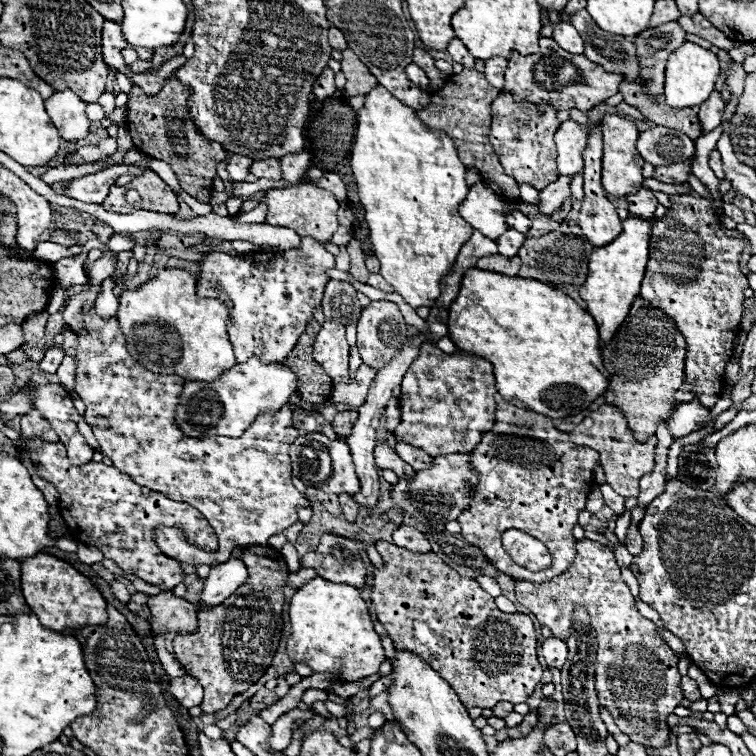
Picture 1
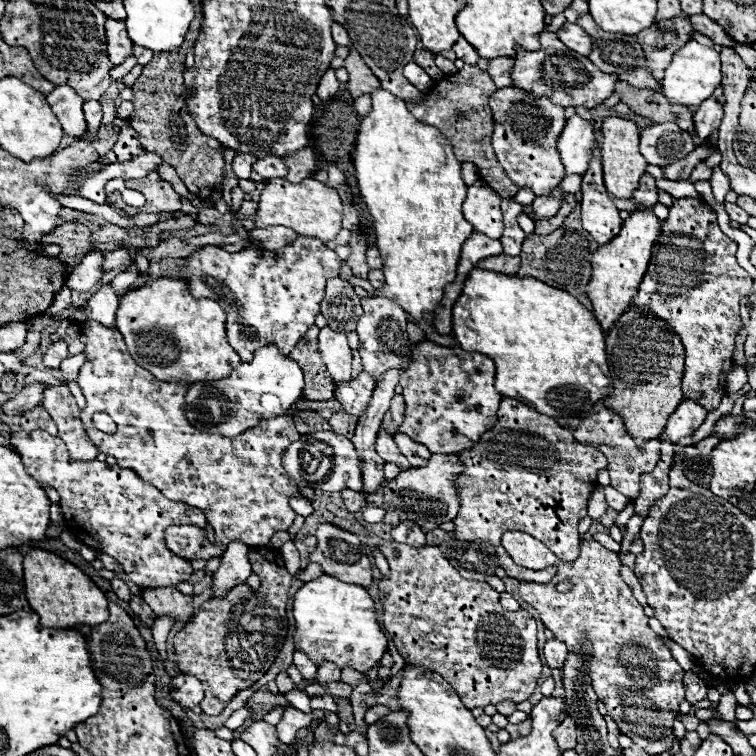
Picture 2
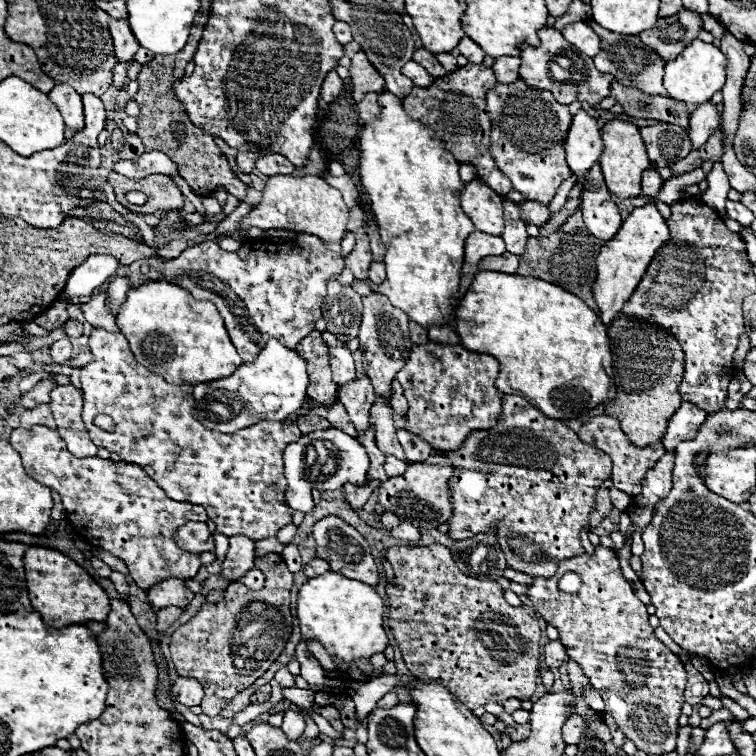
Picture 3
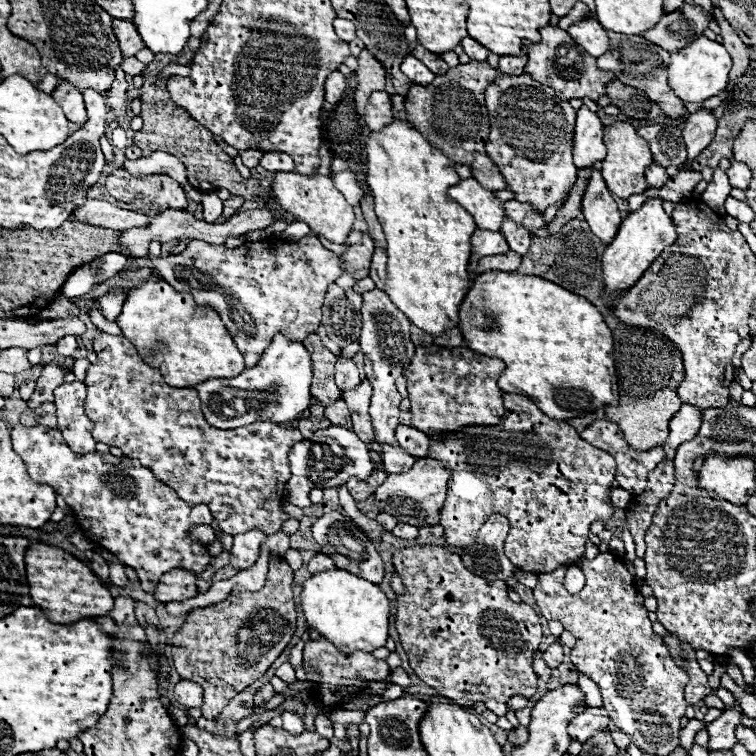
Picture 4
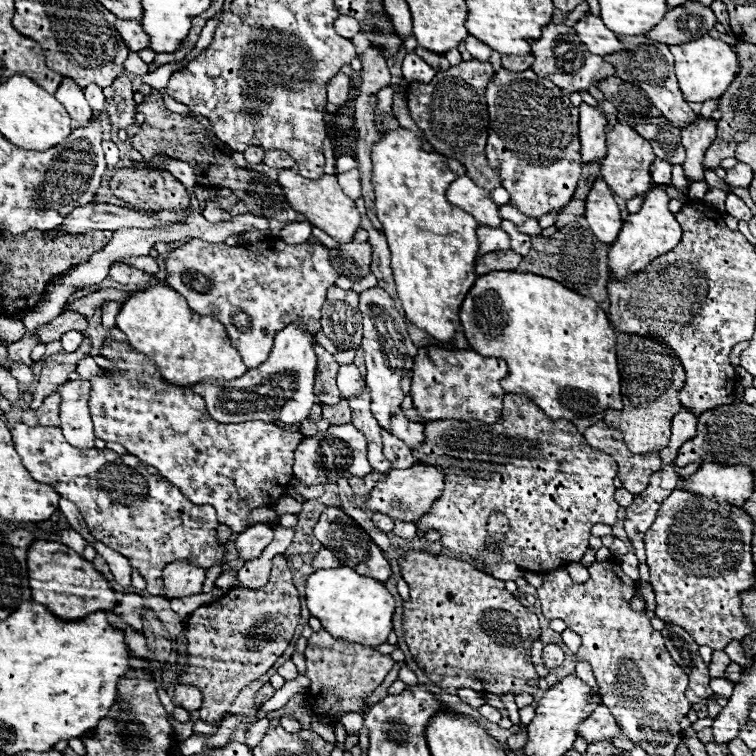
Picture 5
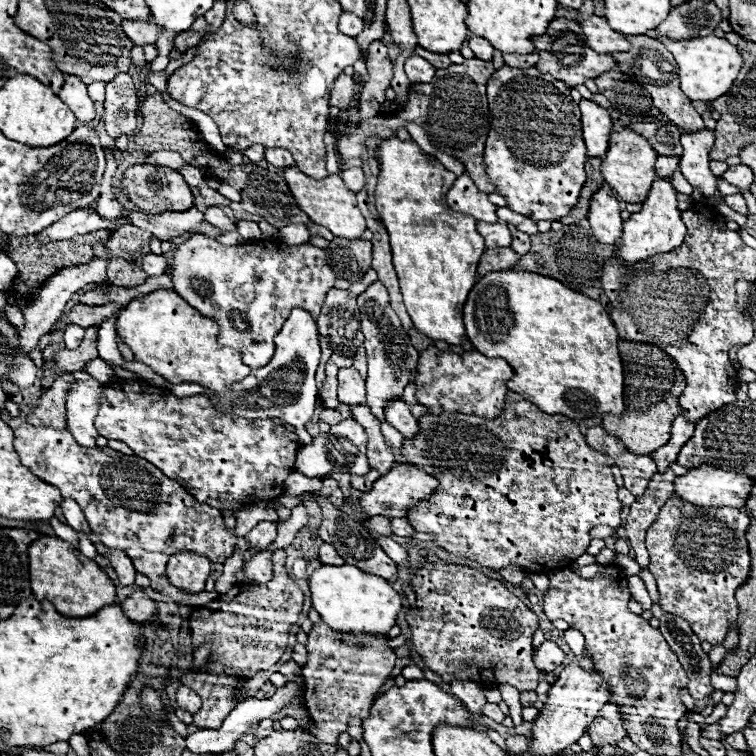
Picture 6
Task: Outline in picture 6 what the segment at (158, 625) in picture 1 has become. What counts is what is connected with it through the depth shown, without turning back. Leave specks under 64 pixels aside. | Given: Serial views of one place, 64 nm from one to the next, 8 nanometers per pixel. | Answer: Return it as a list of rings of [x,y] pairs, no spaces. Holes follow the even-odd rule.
[[[182,552],[182,554],[172,554],[166,566],[166,576],[170,584],[188,590],[188,592],[202,592],[204,582],[210,574],[210,560],[192,554],[192,552]]]

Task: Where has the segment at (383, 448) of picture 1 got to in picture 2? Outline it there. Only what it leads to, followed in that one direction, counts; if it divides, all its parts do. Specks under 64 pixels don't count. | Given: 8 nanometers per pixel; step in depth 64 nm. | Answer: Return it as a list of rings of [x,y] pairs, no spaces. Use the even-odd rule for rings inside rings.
[[[382,426],[380,432],[378,432],[378,442],[376,442],[376,450],[378,454],[384,458],[384,462],[394,462],[398,464],[402,470],[408,470],[410,468],[410,462],[404,458],[404,454],[400,454],[396,442],[394,442],[394,436]]]

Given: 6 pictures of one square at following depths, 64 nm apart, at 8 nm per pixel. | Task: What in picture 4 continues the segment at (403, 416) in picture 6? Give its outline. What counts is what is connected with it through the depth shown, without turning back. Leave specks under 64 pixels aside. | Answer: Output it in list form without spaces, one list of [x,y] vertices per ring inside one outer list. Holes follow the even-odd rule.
[[[406,424],[396,426],[396,440],[402,448],[408,450],[410,456],[416,456],[416,458],[424,458],[428,444],[430,444],[430,440],[424,432],[416,430],[414,426],[406,426]]]

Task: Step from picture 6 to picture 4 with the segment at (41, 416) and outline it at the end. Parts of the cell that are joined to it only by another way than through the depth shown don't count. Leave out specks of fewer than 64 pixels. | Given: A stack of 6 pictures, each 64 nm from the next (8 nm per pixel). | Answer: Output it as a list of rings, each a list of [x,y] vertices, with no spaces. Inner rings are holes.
[[[44,402],[36,410],[24,410],[20,416],[20,424],[24,426],[52,426],[56,428],[56,408],[54,402]]]

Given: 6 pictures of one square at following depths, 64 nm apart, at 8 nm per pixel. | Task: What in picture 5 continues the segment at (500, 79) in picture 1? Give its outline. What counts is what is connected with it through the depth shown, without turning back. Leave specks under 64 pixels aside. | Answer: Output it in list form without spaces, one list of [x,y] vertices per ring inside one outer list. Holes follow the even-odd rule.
[[[528,54],[528,56],[502,56],[502,66],[508,68],[508,70],[514,70],[514,72],[520,72],[520,70],[528,70],[534,62],[534,56]]]

